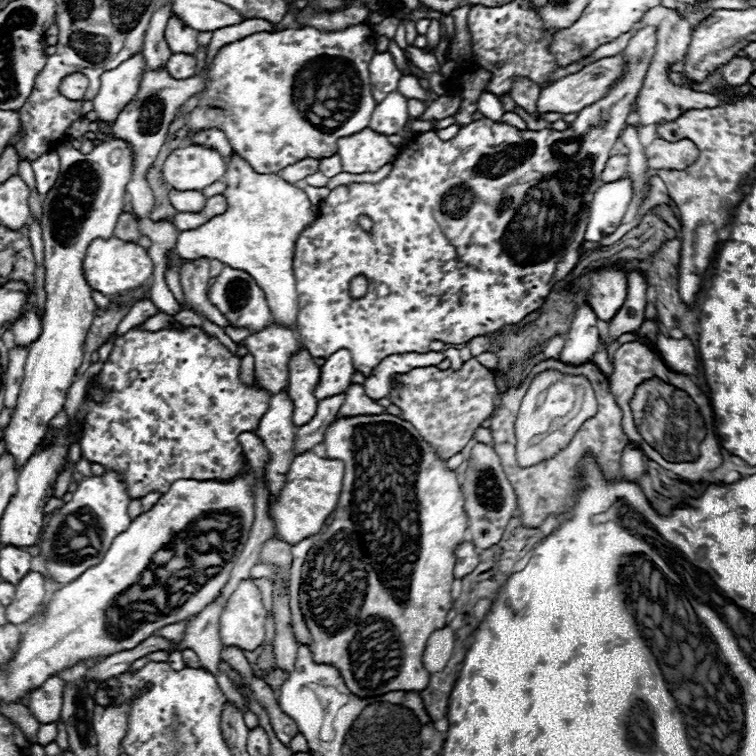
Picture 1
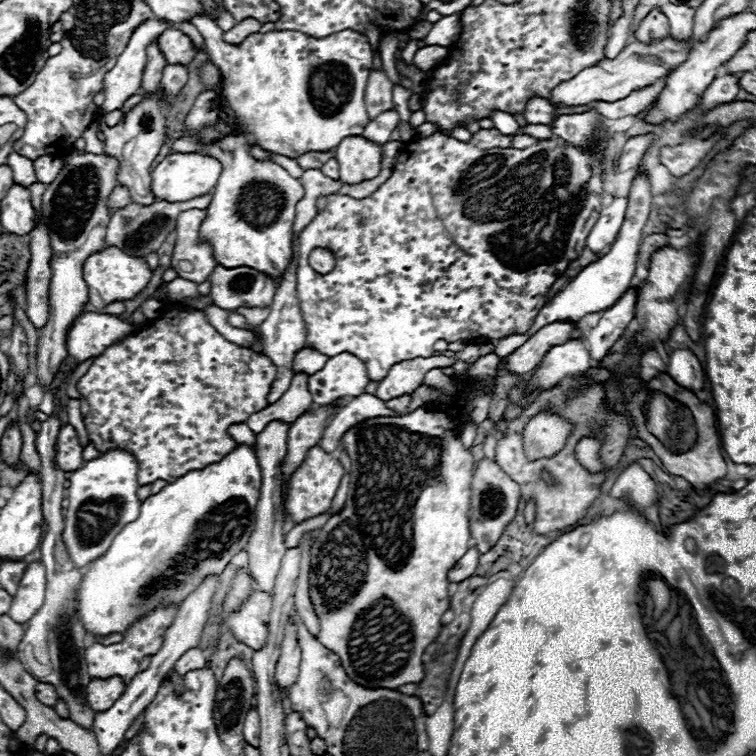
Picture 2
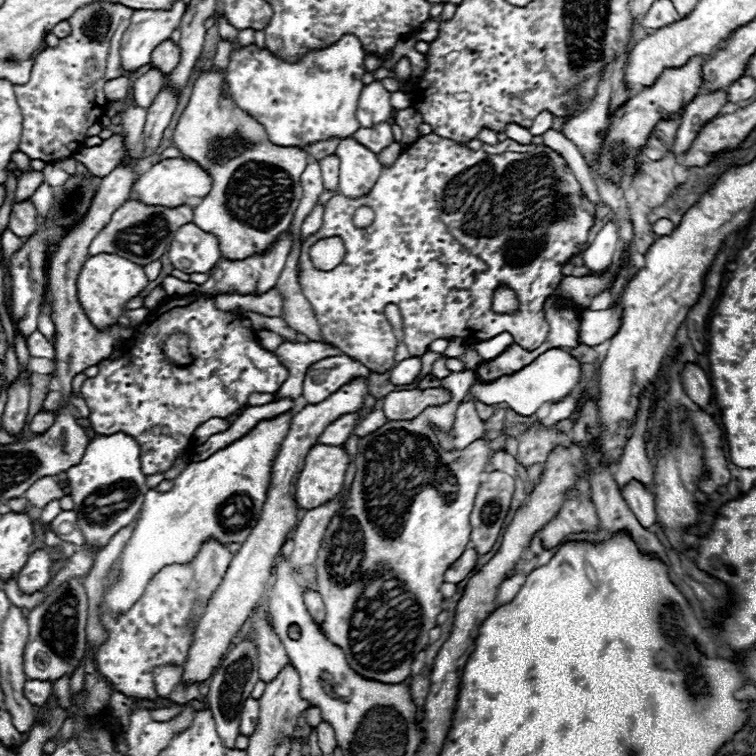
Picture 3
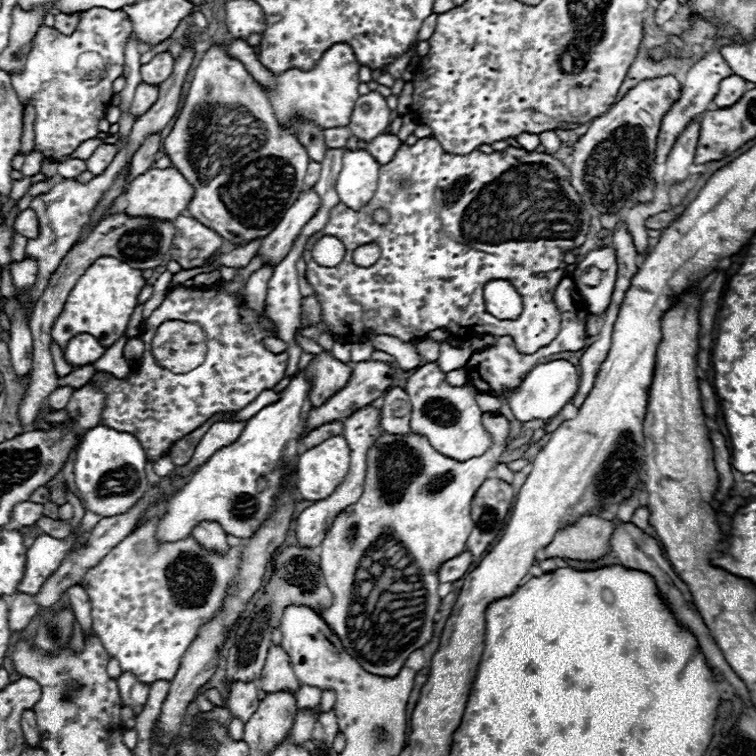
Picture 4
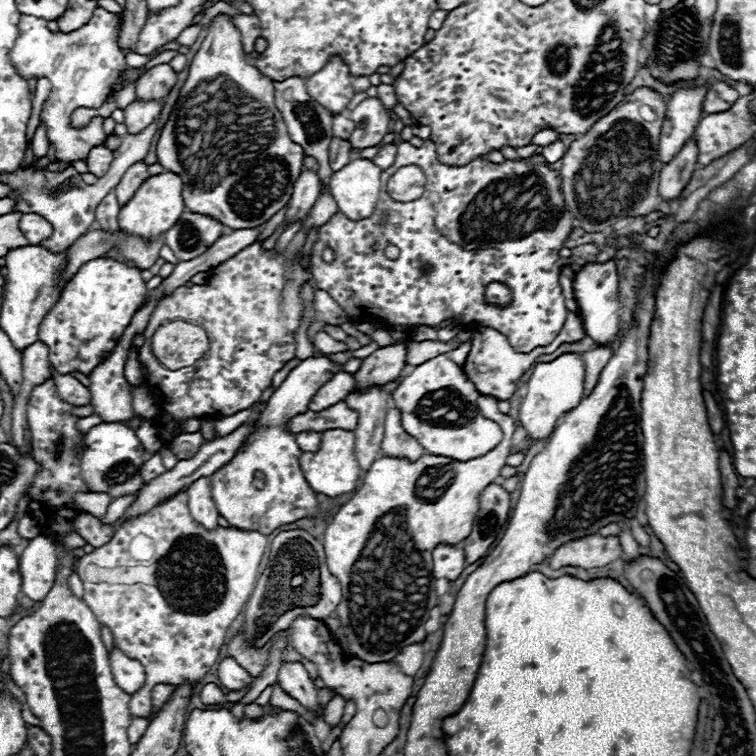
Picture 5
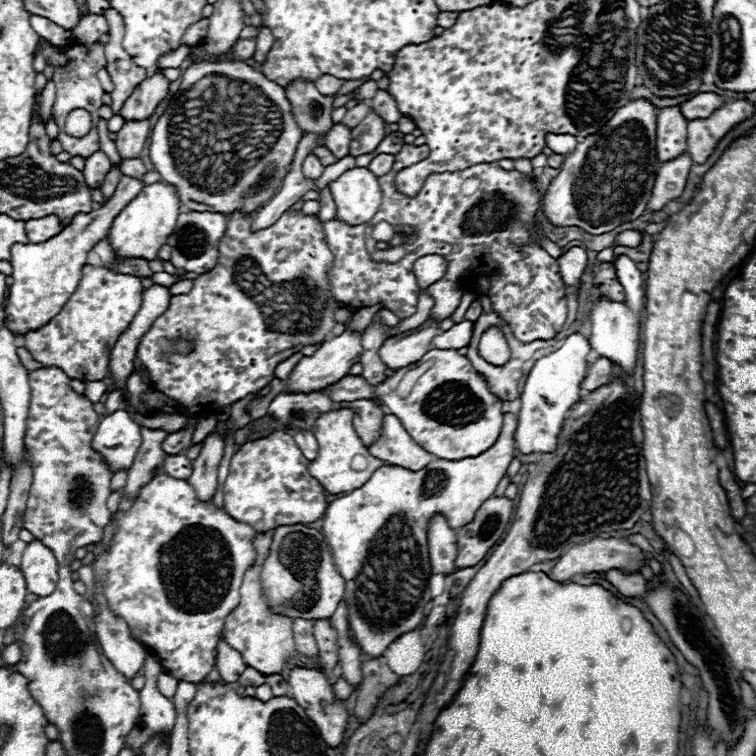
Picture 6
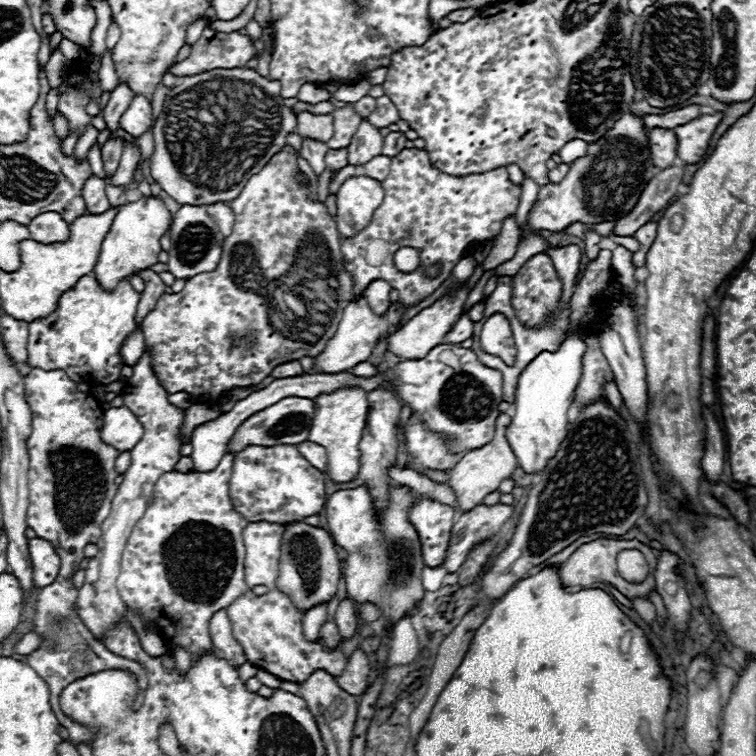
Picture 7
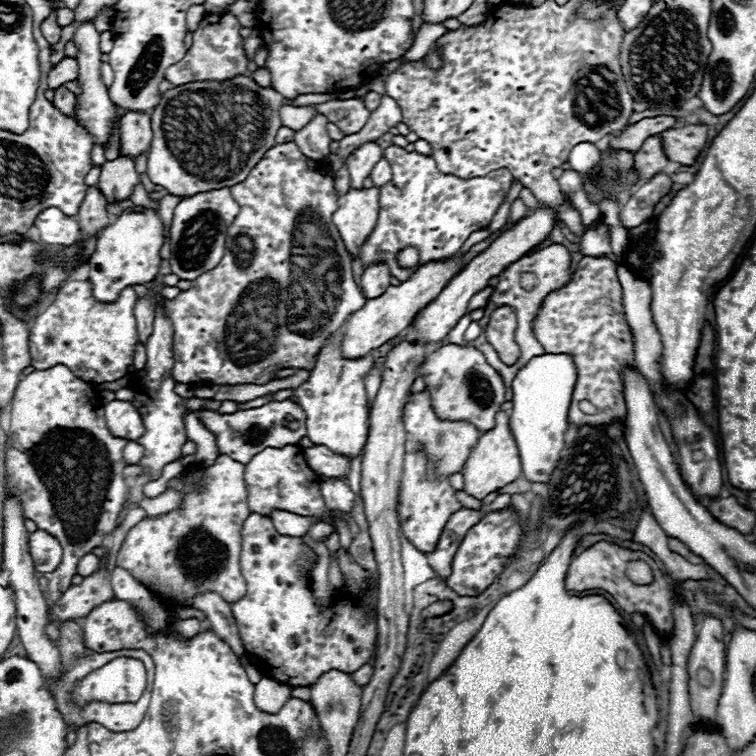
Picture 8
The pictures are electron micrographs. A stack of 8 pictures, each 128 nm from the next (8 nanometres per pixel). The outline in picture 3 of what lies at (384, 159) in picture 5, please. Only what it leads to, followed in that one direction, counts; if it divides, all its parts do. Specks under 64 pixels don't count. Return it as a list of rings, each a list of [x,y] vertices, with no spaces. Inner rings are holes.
[[[388,122],[380,124],[380,128],[360,128],[352,134],[352,138],[360,144],[364,144],[368,150],[372,150],[374,154],[380,154],[384,148],[388,148],[394,142],[392,136],[392,128]]]

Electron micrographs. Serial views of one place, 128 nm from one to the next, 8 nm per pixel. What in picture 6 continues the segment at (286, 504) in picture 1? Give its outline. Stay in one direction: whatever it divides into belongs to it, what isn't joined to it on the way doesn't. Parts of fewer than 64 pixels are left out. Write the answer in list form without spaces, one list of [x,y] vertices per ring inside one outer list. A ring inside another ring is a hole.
[[[332,408],[328,412],[322,412],[312,428],[320,450],[316,462],[310,462],[310,474],[332,494],[360,488],[360,484],[364,484],[372,476],[372,472],[376,472],[380,466],[388,466],[384,460],[378,460],[368,452],[368,448],[358,438],[352,420],[354,420],[354,410]]]

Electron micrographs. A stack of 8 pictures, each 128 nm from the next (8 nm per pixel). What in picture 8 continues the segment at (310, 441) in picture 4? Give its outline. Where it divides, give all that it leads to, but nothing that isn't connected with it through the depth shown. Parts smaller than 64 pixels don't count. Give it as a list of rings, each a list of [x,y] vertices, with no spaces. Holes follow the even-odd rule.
[[[310,446],[304,448],[304,458],[308,466],[322,474],[322,476],[334,476],[334,478],[346,478],[352,468],[352,458],[332,452],[324,446]]]

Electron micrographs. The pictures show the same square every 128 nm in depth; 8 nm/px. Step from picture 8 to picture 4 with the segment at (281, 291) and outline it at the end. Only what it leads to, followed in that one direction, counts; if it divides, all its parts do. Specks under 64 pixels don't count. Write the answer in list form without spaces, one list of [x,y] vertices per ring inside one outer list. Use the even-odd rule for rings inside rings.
[[[180,286],[168,292],[164,302],[144,324],[144,334],[140,338],[146,348],[140,360],[140,368],[130,374],[130,380],[112,380],[108,388],[108,374],[94,374],[92,380],[102,382],[106,392],[102,424],[120,428],[122,432],[132,432],[140,440],[140,444],[144,444],[144,452],[148,452],[148,458],[158,460],[160,456],[168,454],[170,446],[178,438],[202,426],[212,414],[242,410],[244,406],[254,402],[260,392],[278,384],[284,378],[284,370],[288,364],[286,352],[274,354],[264,346],[264,340],[276,336],[276,332],[262,328],[262,318],[268,318],[268,314],[254,314],[254,310],[244,302],[244,292],[228,294],[224,286],[206,290]],[[164,320],[188,320],[204,328],[208,354],[198,368],[186,374],[174,374],[156,362],[150,352],[150,344],[156,328]]]

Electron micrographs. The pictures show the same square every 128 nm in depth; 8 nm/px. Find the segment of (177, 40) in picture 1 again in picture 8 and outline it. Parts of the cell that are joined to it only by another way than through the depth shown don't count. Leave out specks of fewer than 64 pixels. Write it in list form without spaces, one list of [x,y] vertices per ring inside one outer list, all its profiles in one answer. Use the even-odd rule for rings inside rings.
[[[126,112],[120,120],[120,156],[136,160],[140,154],[148,152],[152,142],[150,114]]]

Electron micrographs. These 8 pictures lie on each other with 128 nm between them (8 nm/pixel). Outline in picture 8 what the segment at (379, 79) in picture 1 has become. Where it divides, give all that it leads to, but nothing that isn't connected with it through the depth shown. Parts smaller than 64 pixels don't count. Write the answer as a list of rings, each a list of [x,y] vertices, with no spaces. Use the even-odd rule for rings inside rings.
[[[368,142],[354,150],[348,156],[348,170],[350,170],[350,188],[360,190],[364,180],[370,176],[374,164],[382,158],[382,148],[376,142]]]

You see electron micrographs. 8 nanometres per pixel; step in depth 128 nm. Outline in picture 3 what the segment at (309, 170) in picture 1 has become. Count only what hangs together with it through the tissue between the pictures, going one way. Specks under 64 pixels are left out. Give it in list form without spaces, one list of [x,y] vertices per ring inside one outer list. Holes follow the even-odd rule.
[[[328,138],[328,140],[314,142],[314,144],[310,144],[310,146],[306,148],[306,152],[310,152],[314,160],[322,160],[324,156],[330,156],[330,154],[336,152],[340,140],[342,140],[342,138]]]

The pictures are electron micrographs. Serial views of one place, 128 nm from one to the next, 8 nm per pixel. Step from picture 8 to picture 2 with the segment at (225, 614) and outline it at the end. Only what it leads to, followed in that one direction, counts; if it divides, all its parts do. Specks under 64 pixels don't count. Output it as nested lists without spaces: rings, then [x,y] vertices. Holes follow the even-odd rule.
[[[252,708],[246,714],[246,720],[244,720],[244,740],[248,744],[252,744],[254,748],[258,748],[258,744],[260,744],[260,718],[258,718],[256,708]]]

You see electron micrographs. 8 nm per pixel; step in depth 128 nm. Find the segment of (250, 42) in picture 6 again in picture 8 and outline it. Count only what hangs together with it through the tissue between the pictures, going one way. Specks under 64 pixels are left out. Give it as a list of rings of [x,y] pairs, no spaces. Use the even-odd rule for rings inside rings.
[[[232,12],[206,14],[200,20],[198,28],[194,30],[194,40],[192,40],[190,50],[186,52],[186,56],[180,62],[166,68],[164,78],[168,82],[172,82],[174,86],[182,86],[188,82],[206,82],[206,80],[208,82],[210,80],[222,82],[222,80],[246,74],[248,72],[248,58],[244,54],[244,40],[240,36],[240,28],[242,26]]]

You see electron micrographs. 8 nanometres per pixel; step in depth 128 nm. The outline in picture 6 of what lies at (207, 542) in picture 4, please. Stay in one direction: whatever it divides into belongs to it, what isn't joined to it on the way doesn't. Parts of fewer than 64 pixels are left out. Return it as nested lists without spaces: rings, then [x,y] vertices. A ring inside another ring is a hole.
[[[210,432],[202,440],[200,456],[194,460],[194,472],[188,478],[188,482],[196,488],[200,500],[210,500],[216,492],[216,472],[224,456],[224,446],[226,440],[216,432]]]

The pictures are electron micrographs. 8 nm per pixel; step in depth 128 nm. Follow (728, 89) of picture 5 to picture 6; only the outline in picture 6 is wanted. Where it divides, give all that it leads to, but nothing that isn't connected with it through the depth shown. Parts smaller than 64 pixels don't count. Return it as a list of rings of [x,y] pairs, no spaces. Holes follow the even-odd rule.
[[[702,92],[698,96],[694,96],[692,100],[684,102],[680,106],[680,112],[686,120],[696,120],[696,118],[704,118],[710,116],[718,106],[722,106],[722,98],[718,94],[712,92]]]

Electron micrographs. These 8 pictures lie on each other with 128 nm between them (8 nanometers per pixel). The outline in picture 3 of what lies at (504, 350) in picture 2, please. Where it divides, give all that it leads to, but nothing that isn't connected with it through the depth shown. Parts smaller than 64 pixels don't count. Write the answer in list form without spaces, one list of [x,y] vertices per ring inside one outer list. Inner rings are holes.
[[[504,332],[500,336],[494,336],[490,340],[480,340],[480,342],[474,342],[472,348],[476,350],[476,354],[484,360],[492,360],[492,356],[498,356],[500,352],[504,352],[504,348],[508,348],[512,344],[512,338]]]

